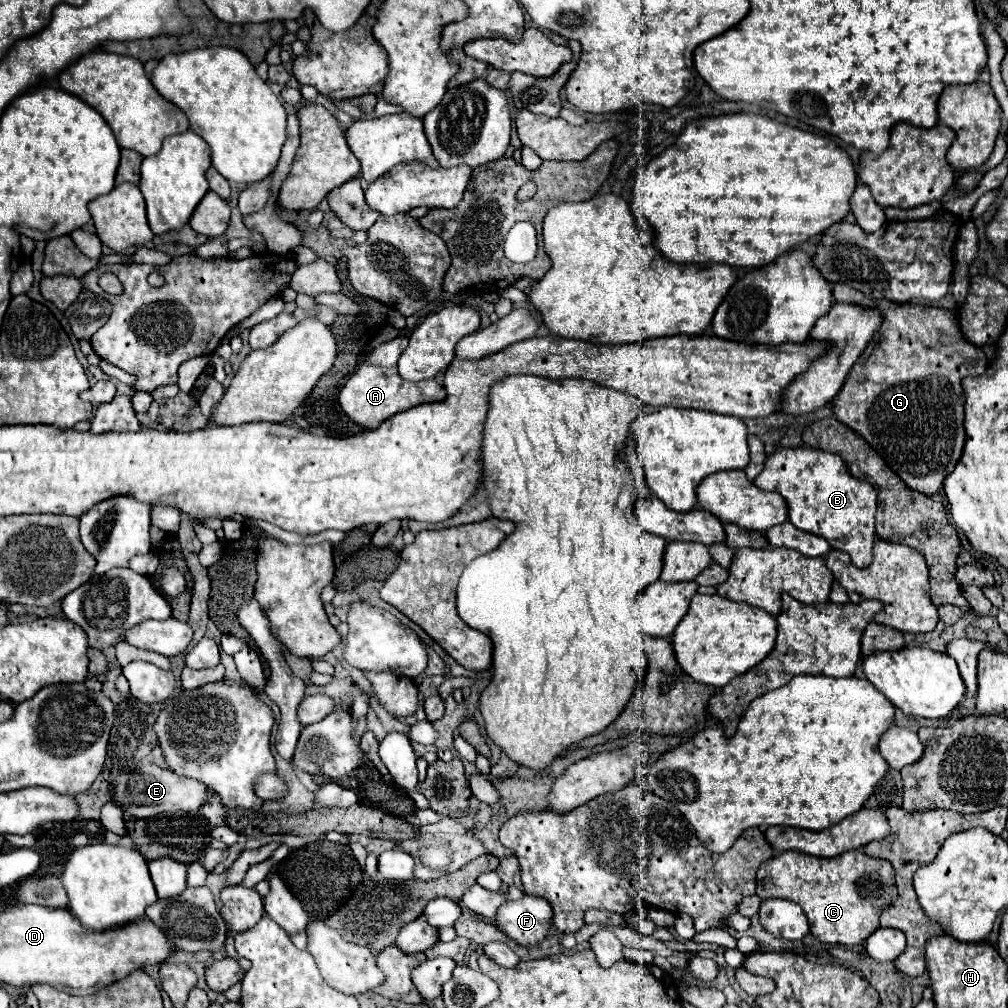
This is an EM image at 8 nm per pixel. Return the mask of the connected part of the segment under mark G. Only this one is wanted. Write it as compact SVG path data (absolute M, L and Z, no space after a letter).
M833 286L833 300L835 302L847 302L847 304L857 304L861 308L877 308L881 312L881 326L879 326L879 342L869 342L869 346L865 348L865 352L861 354L861 358L857 360L857 364L851 368L843 388L839 390L839 394L833 398L833 412L835 412L835 418L839 422L843 422L845 426L849 426L851 430L855 430L857 434L861 434L865 438L865 442L885 460L885 464L895 472L899 474L899 478L915 492L921 492L921 494L937 494L941 492L943 488L943 480L947 478L949 472L953 472L961 452L963 452L963 444L965 444L965 428L963 428L963 402L965 402L965 396L963 396L963 388L961 388L961 380L965 376L981 376L985 370L987 370L987 358L985 354L965 342L965 338L961 338L961 330L957 326L957 320L955 320L955 314L953 312L945 312L943 308L931 308L931 306L919 306L919 304L897 304L897 302L889 302L889 300L879 300L879 302L873 302L869 298L865 298L863 294L857 294L857 290L849 290L847 286Z

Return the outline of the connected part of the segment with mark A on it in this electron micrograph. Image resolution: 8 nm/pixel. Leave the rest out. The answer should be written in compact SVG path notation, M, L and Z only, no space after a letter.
M397 336L397 338L377 346L369 354L369 358L365 362L361 362L361 366L355 370L355 374L341 388L339 404L341 404L343 412L359 426L373 430L379 424L383 424L387 418L391 418L399 412L405 412L405 410L425 404L425 402L441 402L445 398L443 386L439 386L435 380L415 384L415 382L405 382L399 378L397 360L399 360L401 350L405 350L405 348L407 348L405 336Z

